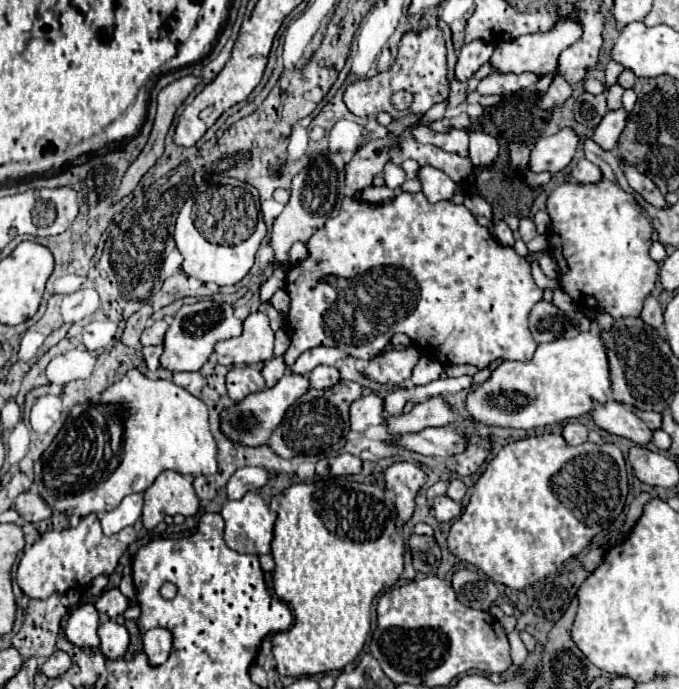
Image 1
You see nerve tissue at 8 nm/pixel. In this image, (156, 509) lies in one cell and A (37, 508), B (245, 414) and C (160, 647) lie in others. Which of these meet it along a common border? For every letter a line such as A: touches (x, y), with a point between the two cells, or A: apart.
A: apart
B: apart
C: apart

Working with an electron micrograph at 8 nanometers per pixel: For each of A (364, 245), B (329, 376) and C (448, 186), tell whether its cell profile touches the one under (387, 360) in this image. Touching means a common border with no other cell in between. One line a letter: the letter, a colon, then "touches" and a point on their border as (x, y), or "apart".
A: touches (418, 349)
B: apart
C: apart

